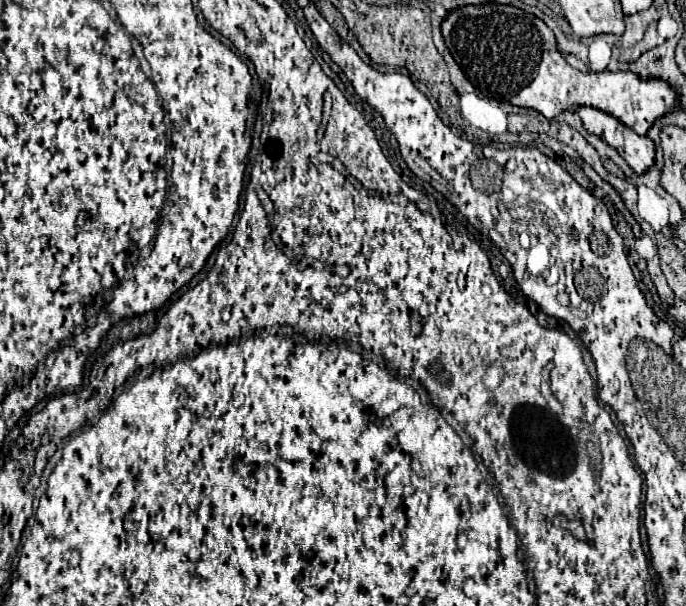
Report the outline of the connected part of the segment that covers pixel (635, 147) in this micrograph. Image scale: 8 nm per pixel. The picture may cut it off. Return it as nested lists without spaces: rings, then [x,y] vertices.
[[[581,106],[577,114],[581,116],[587,132],[601,136],[609,146],[617,148],[617,152],[627,160],[633,172],[643,174],[649,166],[653,166],[655,144],[647,140],[647,136],[639,136],[631,132],[631,128],[627,128],[623,122],[619,122],[611,114],[591,106]]]

